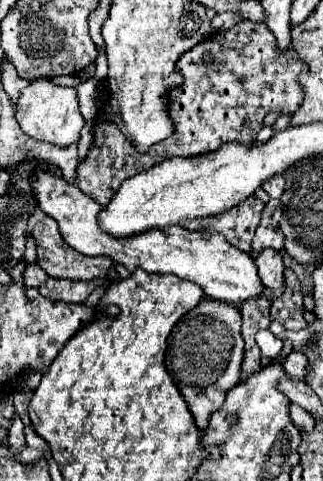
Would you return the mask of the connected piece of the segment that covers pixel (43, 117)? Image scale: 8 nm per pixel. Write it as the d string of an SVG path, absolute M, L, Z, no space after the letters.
M47 78L33 80L31 86L27 86L21 92L21 96L17 100L17 122L27 136L31 136L39 142L55 144L59 148L79 142L79 132L85 124L85 120L79 112L75 88L59 88L59 86L51 84Z

